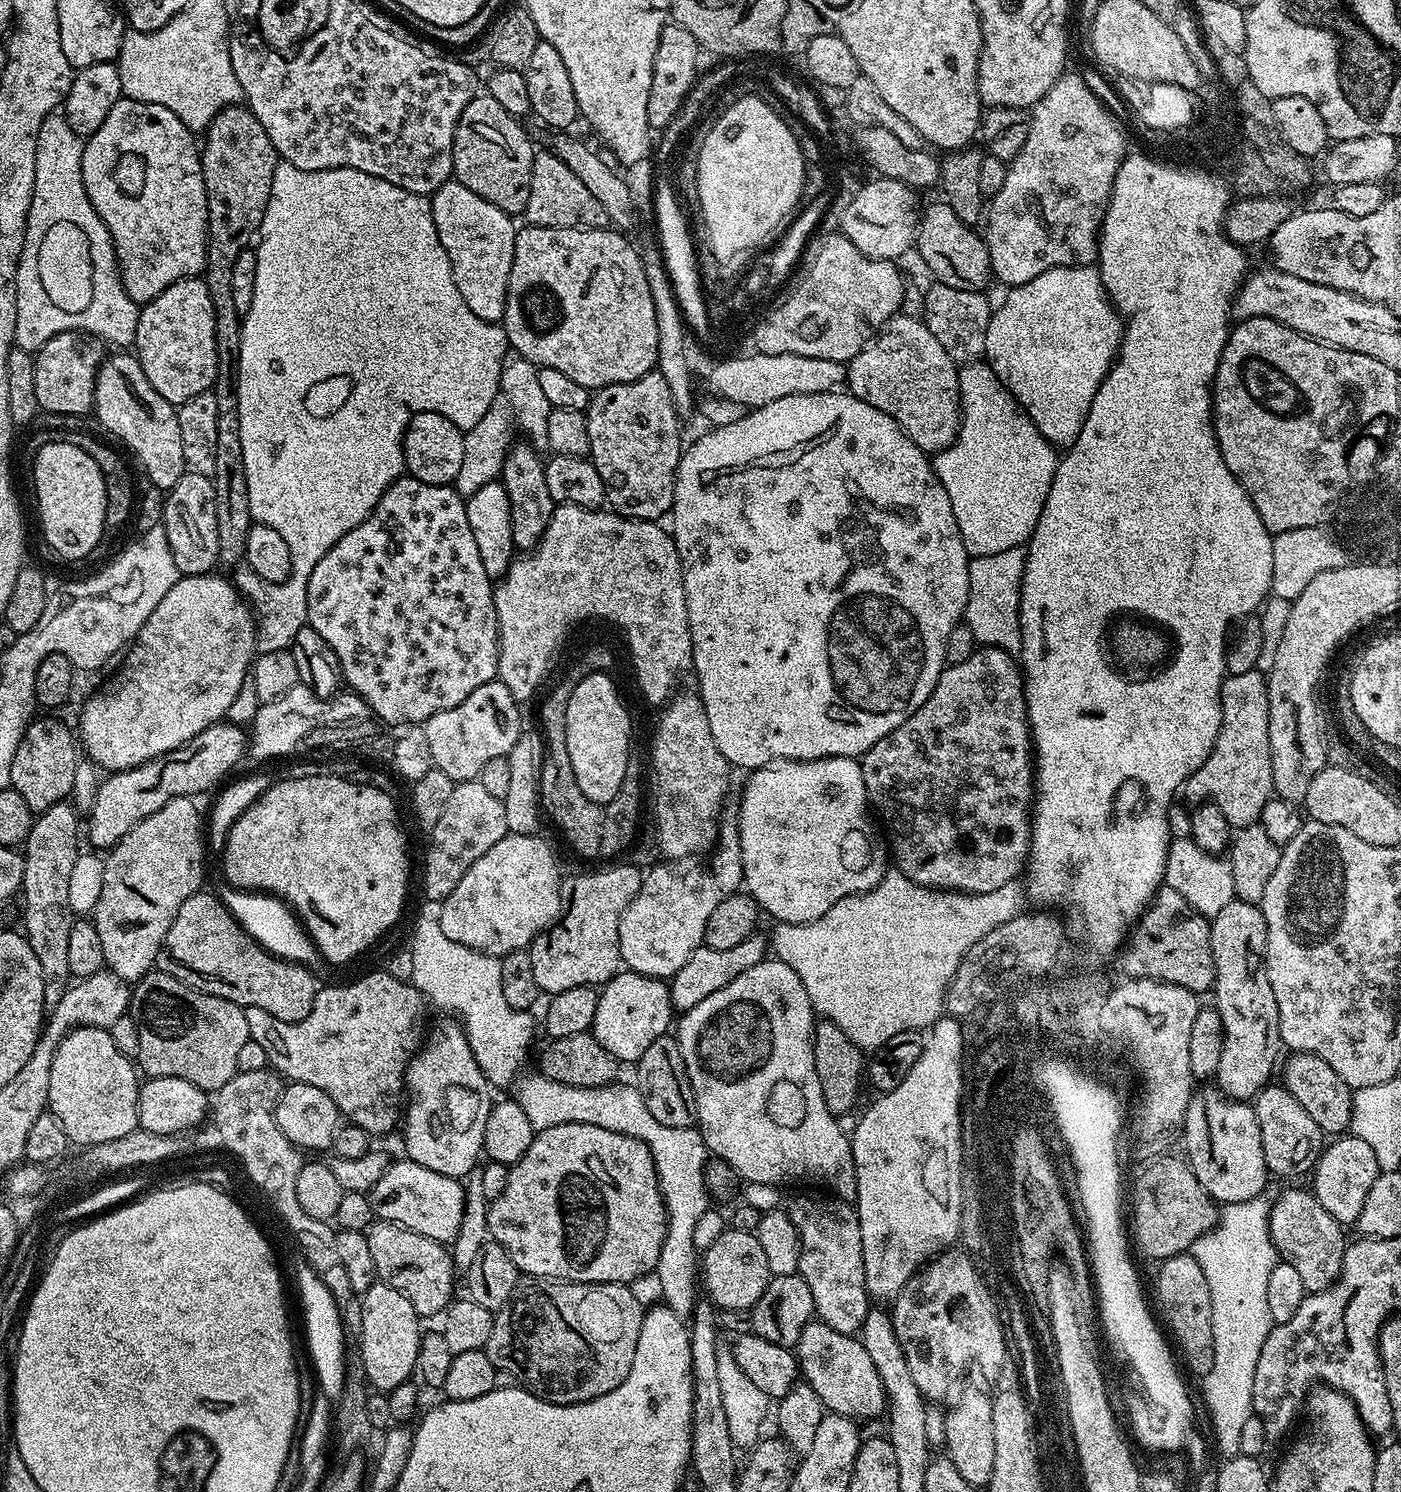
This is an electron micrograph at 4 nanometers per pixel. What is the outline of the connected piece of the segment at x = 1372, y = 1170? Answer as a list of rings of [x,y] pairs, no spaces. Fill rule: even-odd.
[[[1344,1134],[1333,1140],[1336,1141],[1330,1146],[1328,1144],[1315,1161],[1316,1173],[1312,1176],[1310,1188],[1315,1192],[1318,1202],[1322,1202],[1322,1207],[1341,1226],[1352,1226],[1358,1214],[1362,1214],[1366,1194],[1370,1194],[1370,1186],[1374,1186],[1374,1178],[1381,1174],[1380,1163],[1378,1158],[1374,1158],[1374,1150],[1370,1150],[1370,1142],[1365,1137]]]

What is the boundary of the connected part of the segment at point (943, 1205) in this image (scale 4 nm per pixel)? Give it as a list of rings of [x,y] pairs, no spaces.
[[[937,1020],[927,1033],[922,1058],[914,1062],[914,1070],[894,1090],[877,1095],[877,1100],[859,1113],[858,1126],[850,1135],[856,1163],[854,1207],[860,1215],[864,1273],[868,1295],[873,1301],[895,1301],[914,1273],[961,1239],[965,1183],[961,1107],[966,1093],[965,1068],[964,1032],[959,1022]]]

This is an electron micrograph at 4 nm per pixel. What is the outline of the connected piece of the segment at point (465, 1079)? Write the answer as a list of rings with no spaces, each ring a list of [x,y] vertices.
[[[444,1019],[448,1020],[442,1021],[437,1026],[436,1033],[428,1040],[428,1045],[425,1048],[423,1045],[413,1055],[412,1061],[408,1063],[408,1070],[404,1073],[406,1085],[406,1111],[402,1116],[404,1148],[408,1151],[405,1152],[407,1159],[426,1166],[426,1170],[434,1170],[434,1174],[467,1178],[482,1160],[484,1131],[490,1107],[490,1099],[488,1100],[490,1085],[482,1074],[478,1062],[474,1062],[470,1042],[463,1027],[455,1019]]]

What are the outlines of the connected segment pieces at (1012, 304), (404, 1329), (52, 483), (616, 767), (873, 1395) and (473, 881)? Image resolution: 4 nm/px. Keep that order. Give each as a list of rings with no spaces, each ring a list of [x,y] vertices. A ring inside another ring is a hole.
[[[1079,264],[1070,267],[1054,267],[1052,270],[1043,271],[1037,278],[1030,282],[1013,285],[1002,304],[995,307],[986,330],[986,346],[984,347],[985,361],[991,366],[996,376],[1008,388],[1008,391],[1019,402],[1021,408],[1029,418],[1038,426],[1039,432],[1052,442],[1055,447],[1071,447],[1073,441],[1078,438],[1082,426],[1086,422],[1086,414],[1090,414],[1090,402],[1094,402],[1094,394],[1098,394],[1098,386],[1108,375],[1108,369],[1112,367],[1120,350],[1120,337],[1122,335],[1122,321],[1120,313],[1112,306],[1106,290],[1102,286],[1099,267],[1092,264]]]
[[[379,1282],[372,1284],[359,1297],[362,1322],[358,1329],[358,1347],[364,1373],[375,1391],[385,1394],[413,1379],[418,1358],[418,1346],[422,1335],[422,1318],[410,1306],[410,1298],[398,1294],[394,1286]]]
[[[71,439],[52,440],[36,452],[32,484],[36,487],[36,508],[40,511],[45,542],[68,560],[90,555],[106,533],[106,482],[102,470],[98,470],[98,462]]]
[[[597,670],[576,681],[574,694],[566,702],[566,750],[570,750],[570,766],[574,766],[574,778],[578,778],[578,787],[590,802],[607,806],[618,794],[626,774],[630,770],[628,751],[632,748],[632,720],[628,717],[628,708],[620,697],[609,673]]]
[[[814,1318],[806,1330],[802,1330],[802,1338],[798,1338],[794,1351],[803,1383],[809,1384],[814,1394],[818,1394],[828,1412],[850,1416],[857,1422],[885,1415],[882,1378],[878,1378],[878,1370],[874,1370],[874,1362],[870,1362],[870,1354],[866,1354],[863,1339],[842,1334],[823,1320]]]
[[[509,832],[502,842],[494,842],[494,846],[490,846],[490,850],[486,850],[486,854],[482,854],[466,874],[462,874],[462,882],[458,882],[458,886],[454,886],[452,893],[442,901],[442,934],[454,942],[462,942],[462,946],[470,946],[497,958],[511,952],[523,952],[531,945],[532,939],[539,932],[545,932],[560,915],[561,883],[556,856],[540,834],[527,836]]]

